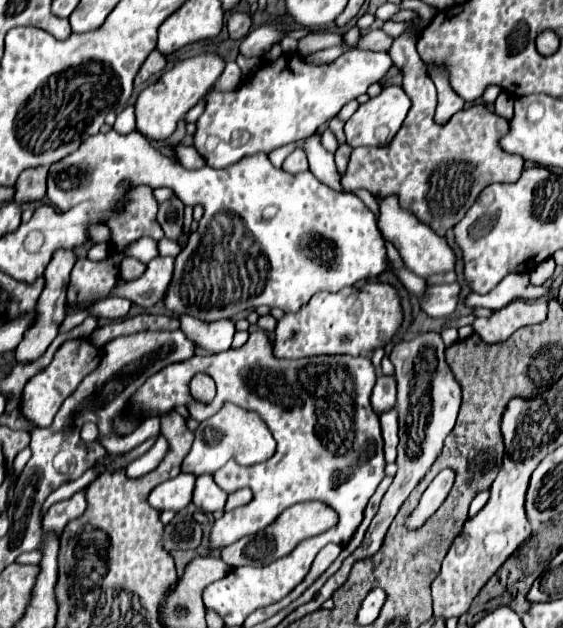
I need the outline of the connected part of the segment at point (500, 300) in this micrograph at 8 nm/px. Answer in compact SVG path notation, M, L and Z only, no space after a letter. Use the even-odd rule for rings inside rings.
M512 273L488 294L472 293L464 302L467 306L498 311L515 299L534 300L540 298L543 293L547 293L545 287L531 287L529 273Z

